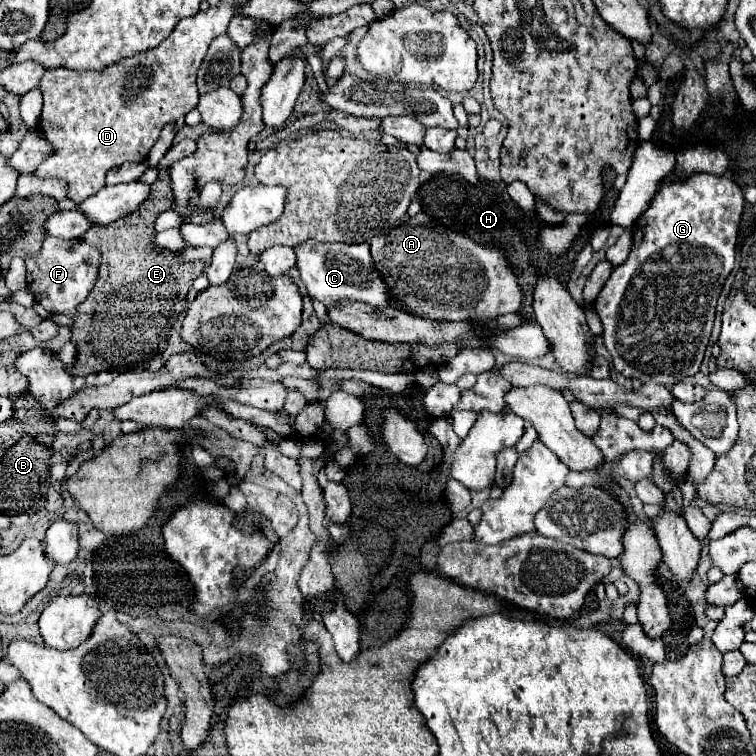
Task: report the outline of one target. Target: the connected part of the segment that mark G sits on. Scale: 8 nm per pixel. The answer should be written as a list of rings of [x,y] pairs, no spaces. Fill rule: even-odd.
[[[695,173],[689,179],[661,187],[647,211],[633,223],[633,247],[625,263],[617,265],[611,279],[595,299],[603,321],[603,341],[613,357],[613,367],[641,383],[675,385],[699,373],[705,347],[711,337],[717,299],[733,269],[737,227],[743,213],[743,191],[729,177]]]

